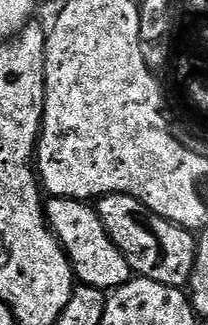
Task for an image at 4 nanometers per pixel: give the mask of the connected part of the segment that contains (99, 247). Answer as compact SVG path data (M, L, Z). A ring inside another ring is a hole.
M53 197L46 202L44 215L52 234L59 240L69 258L74 276L82 284L112 291L131 281L132 264L108 234L94 206L84 200Z

